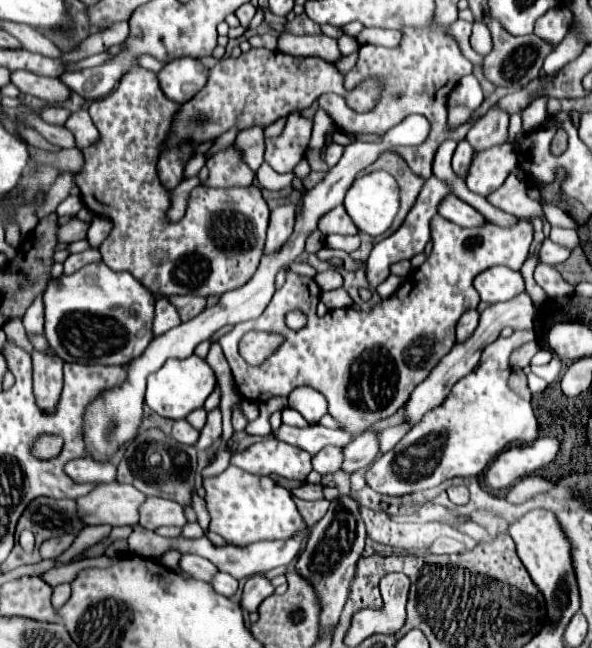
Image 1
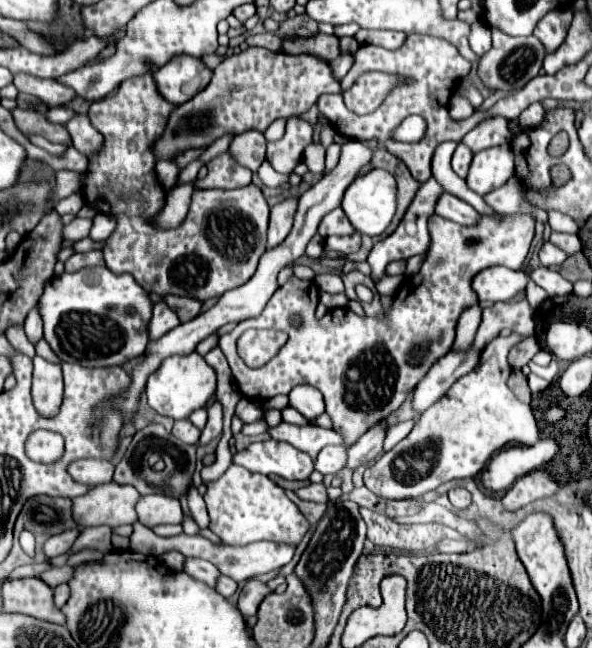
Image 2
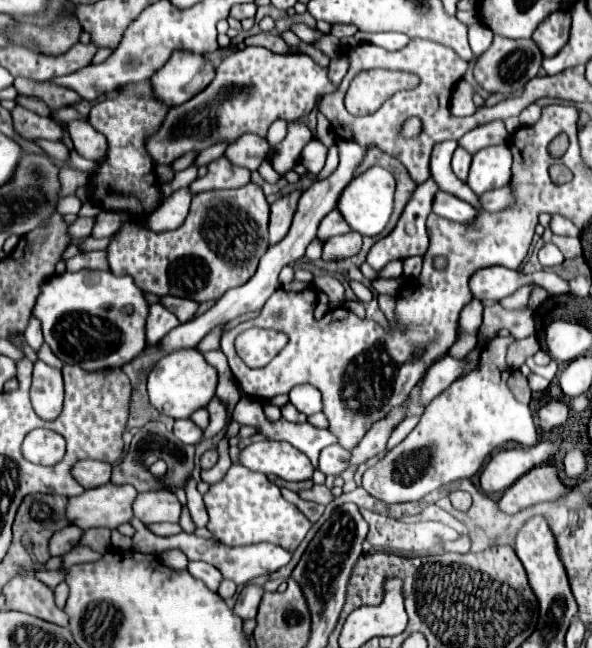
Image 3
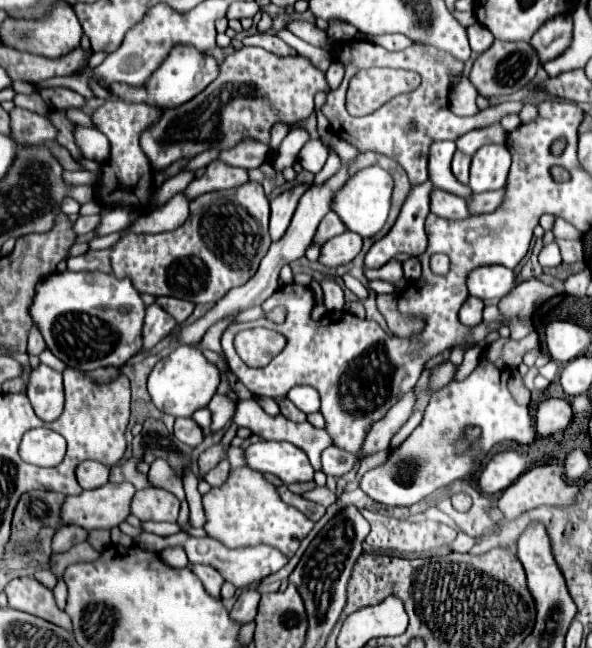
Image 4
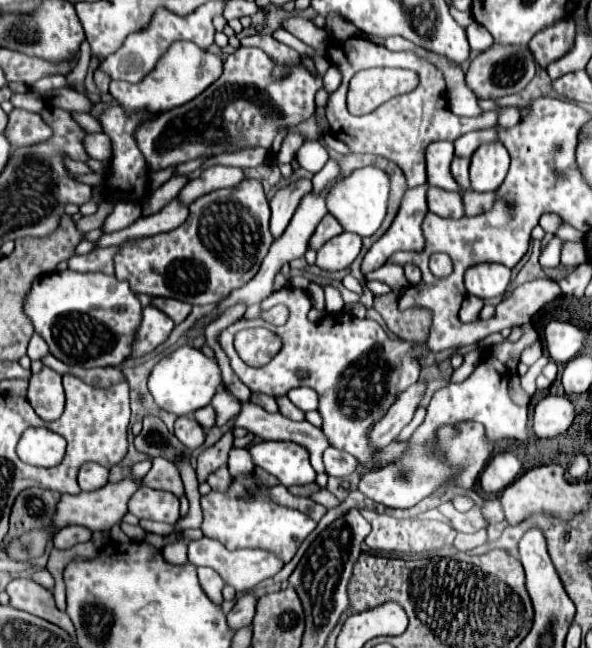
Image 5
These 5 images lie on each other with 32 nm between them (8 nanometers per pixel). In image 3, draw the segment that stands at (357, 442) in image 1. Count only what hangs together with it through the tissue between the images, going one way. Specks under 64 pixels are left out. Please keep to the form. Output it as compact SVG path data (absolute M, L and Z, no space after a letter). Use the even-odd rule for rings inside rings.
M404 404L394 408L384 420L376 422L366 436L360 440L360 444L356 448L350 450L350 466L360 466L362 462L366 462L372 456L378 456L380 452L386 450L386 440L392 432L392 428L404 418Z

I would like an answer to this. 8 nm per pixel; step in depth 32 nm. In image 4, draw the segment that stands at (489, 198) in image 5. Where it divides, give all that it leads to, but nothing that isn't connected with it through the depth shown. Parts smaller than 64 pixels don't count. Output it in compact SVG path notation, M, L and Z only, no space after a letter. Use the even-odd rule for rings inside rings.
M504 188L494 190L494 192L474 194L474 198L468 202L468 206L470 206L472 214L474 214L474 212L476 212L476 214L480 214L480 212L492 212L492 210L496 210L496 206L498 206L496 200L504 200L504 196L506 196Z

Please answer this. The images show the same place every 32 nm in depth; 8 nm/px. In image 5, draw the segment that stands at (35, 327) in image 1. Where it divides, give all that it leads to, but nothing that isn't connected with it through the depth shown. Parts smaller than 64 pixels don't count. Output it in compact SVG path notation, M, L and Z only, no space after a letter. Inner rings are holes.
M34 332L34 334L32 334L32 340L30 340L30 344L28 344L28 356L34 360L34 358L42 358L46 352L48 352L46 342L42 340L40 334Z

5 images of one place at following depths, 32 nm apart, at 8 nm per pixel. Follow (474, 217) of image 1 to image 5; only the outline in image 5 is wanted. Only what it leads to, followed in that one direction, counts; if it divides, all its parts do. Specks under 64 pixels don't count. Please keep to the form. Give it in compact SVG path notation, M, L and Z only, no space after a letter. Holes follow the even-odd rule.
M434 186L428 190L428 210L442 218L464 218L462 196Z

